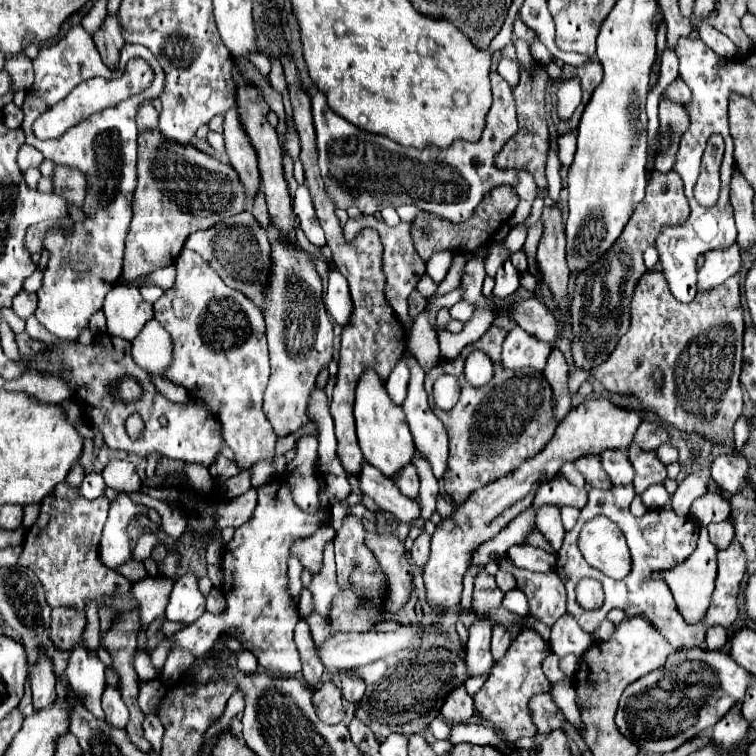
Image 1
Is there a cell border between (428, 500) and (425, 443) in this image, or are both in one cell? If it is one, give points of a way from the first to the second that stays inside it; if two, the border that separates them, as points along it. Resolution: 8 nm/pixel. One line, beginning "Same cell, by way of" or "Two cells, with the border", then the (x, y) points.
Two cells, with the border (415, 450), (420, 451), (426, 457), (427, 462), (430, 462), (434, 477), (437, 477), (441, 484)

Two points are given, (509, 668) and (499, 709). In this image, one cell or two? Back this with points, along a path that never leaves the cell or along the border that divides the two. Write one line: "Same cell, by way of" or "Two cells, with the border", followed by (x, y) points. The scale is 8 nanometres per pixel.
Same cell, by way of (510, 693)

